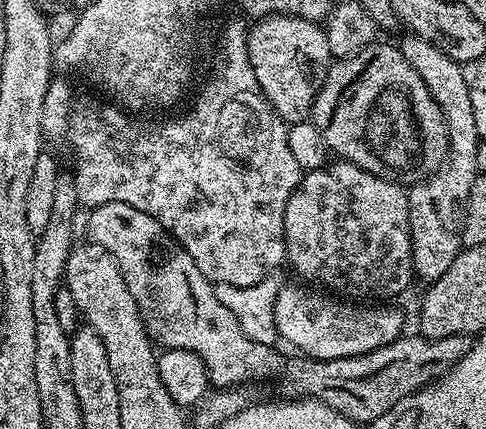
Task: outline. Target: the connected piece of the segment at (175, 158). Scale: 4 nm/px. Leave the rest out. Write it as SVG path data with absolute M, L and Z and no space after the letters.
M229 22L226 24L225 31L221 34L221 47L217 50L217 59L213 62L213 71L210 72L205 87L198 92L193 107L186 114L179 115L178 118L161 118L156 122L153 118L145 118L149 116L134 116L113 104L100 106L99 103L92 102L87 95L76 94L72 84L64 82L61 76L54 77L53 81L50 82L43 100L41 116L42 135L46 139L54 138L57 142L66 142L70 152L73 153L71 177L75 184L78 203L82 207L92 208L118 202L119 204L131 204L131 208L139 208L139 212L147 212L147 216L159 220L161 229L176 245L189 253L191 260L195 260L199 272L203 272L203 276L207 276L209 282L231 284L239 288L247 288L259 280L270 277L274 273L273 269L280 262L286 261L285 209L287 208L287 200L295 192L295 188L300 184L303 177L303 168L297 163L295 155L291 152L289 126L269 107L269 101L266 100L259 88L259 80L255 80L255 72L251 68L249 53L247 52L248 39L249 31L246 23Z

